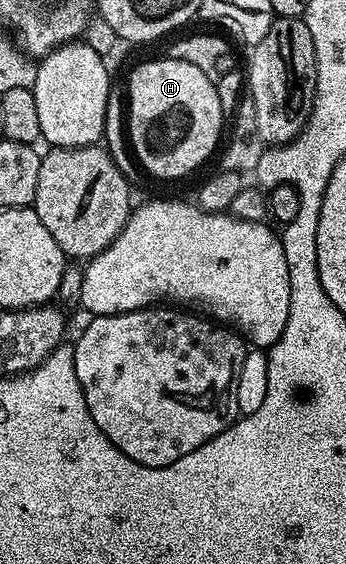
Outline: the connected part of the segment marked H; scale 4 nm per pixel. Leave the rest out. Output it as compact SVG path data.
M146 60L134 68L130 76L130 144L138 160L154 176L162 180L178 180L194 172L214 152L224 136L222 107L218 85L204 70L183 60Z

